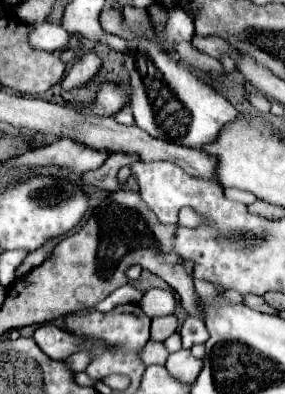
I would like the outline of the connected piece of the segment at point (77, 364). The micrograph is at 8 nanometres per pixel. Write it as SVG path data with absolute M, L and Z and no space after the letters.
M76 352L76 354L68 356L64 362L70 366L70 370L80 372L80 370L84 370L84 366L86 366L88 360L90 360L90 356L82 356L82 352Z

